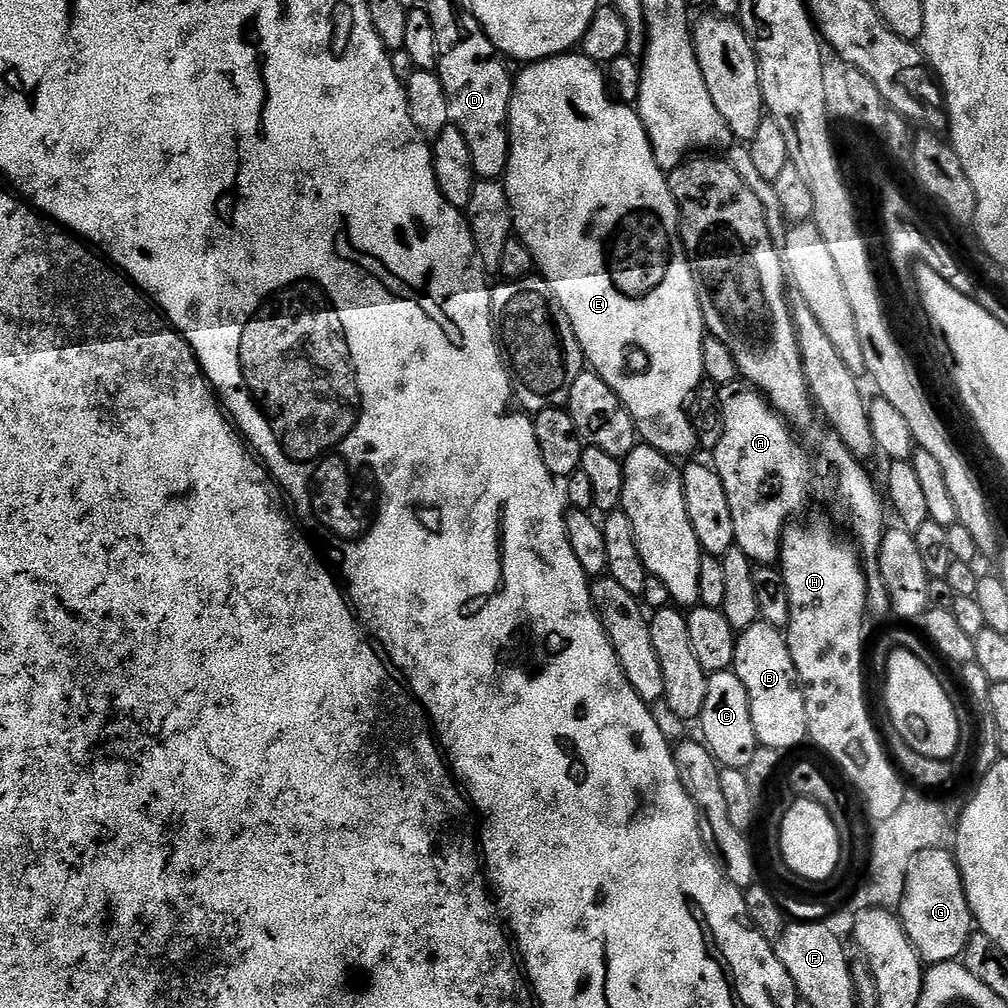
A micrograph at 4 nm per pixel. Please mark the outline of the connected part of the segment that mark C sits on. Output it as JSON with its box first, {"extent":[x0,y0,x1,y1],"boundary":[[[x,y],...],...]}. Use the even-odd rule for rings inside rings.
{"extent":[698,671,758,770],"boundary":[[[735,671],[714,672],[709,675],[706,703],[702,706],[698,727],[702,742],[712,751],[712,757],[721,768],[743,770],[750,766],[758,745],[754,722],[750,718],[750,698],[746,694],[746,686],[737,678]]]}

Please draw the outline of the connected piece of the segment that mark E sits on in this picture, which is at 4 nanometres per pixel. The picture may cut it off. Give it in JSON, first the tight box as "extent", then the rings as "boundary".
{"extent":[502,54,706,458],"boundary":[[[565,54],[552,56],[549,60],[537,60],[529,63],[525,68],[528,69],[521,76],[517,75],[512,85],[512,101],[508,111],[508,168],[502,177],[508,195],[508,205],[512,211],[512,227],[515,235],[528,247],[535,271],[556,295],[560,309],[566,314],[591,371],[596,372],[606,382],[606,386],[614,390],[614,394],[618,394],[618,398],[632,415],[639,439],[647,447],[656,448],[669,458],[688,456],[692,451],[697,451],[698,445],[690,412],[687,407],[684,409],[684,403],[687,400],[689,403],[690,397],[705,379],[702,346],[706,329],[698,302],[694,274],[690,270],[688,256],[684,253],[684,240],[680,237],[679,203],[672,197],[667,175],[654,158],[644,123],[640,121],[639,111],[635,107],[613,99],[606,87],[606,76],[601,65],[593,60],[587,60],[583,54]]]}

